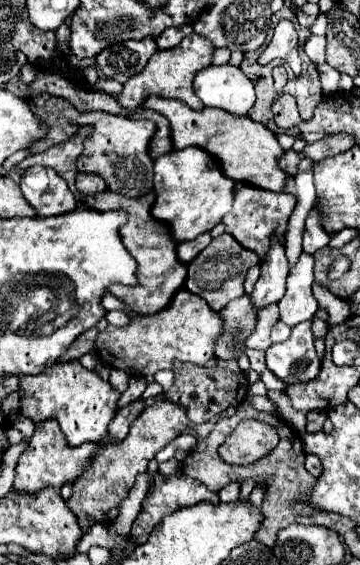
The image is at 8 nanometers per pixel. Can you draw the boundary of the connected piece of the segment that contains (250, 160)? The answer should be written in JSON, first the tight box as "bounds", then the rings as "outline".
{"bounds":[143,95,289,193],"outline":[[[155,95],[147,97],[143,107],[153,109],[169,119],[171,141],[175,149],[185,149],[189,145],[207,149],[209,155],[217,159],[219,167],[223,167],[225,177],[275,193],[285,191],[289,175],[283,175],[283,171],[279,171],[279,155],[283,153],[283,149],[277,143],[277,137],[271,131],[267,131],[267,127],[263,127],[261,123],[255,123],[249,117],[233,119],[233,115],[227,115],[225,111],[213,107],[211,109],[203,107],[201,111],[193,111],[183,101],[173,101]]]}

